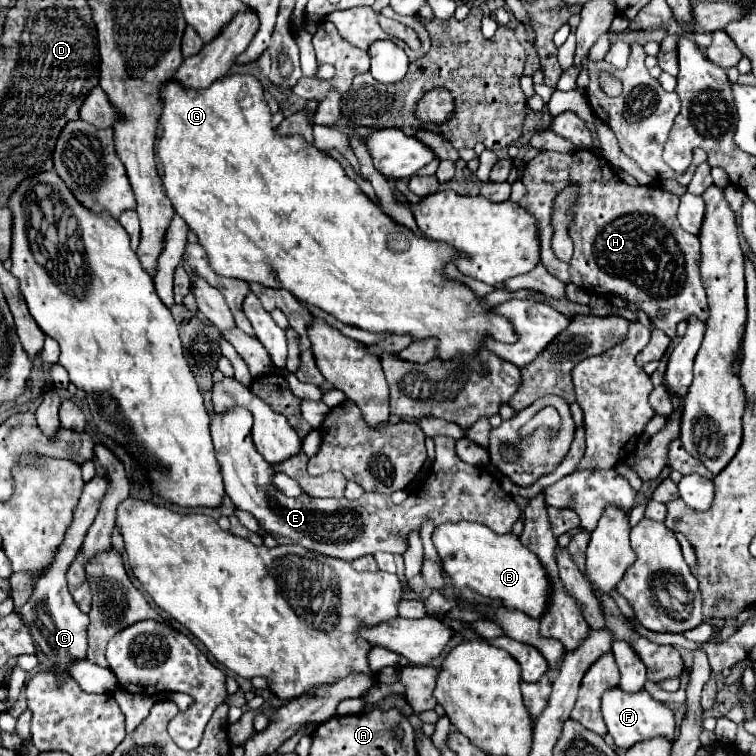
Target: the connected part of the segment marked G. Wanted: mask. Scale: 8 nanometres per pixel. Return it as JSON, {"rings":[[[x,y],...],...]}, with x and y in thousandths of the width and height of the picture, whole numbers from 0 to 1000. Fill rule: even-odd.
{"rings":[[[319,97],[298,99],[287,107],[282,107],[279,115],[274,115],[274,118],[250,118],[250,115],[237,112],[237,107],[231,107],[231,104],[218,110],[213,115],[213,155],[210,155],[210,165],[208,165],[208,205],[210,205],[213,218],[216,218],[216,221],[210,221],[210,226],[213,226],[213,239],[216,239],[218,255],[226,263],[231,282],[237,287],[242,287],[242,292],[250,298],[250,303],[261,311],[263,324],[271,329],[274,345],[287,364],[321,369],[327,374],[340,372],[340,374],[345,374],[351,380],[361,380],[361,382],[380,382],[390,393],[396,393],[398,398],[427,409],[430,414],[440,417],[451,427],[470,430],[470,433],[483,435],[483,438],[544,440],[549,448],[578,446],[581,448],[581,464],[578,464],[581,475],[599,475],[607,467],[620,467],[620,470],[628,467],[639,456],[642,443],[649,443],[652,448],[668,451],[668,454],[684,451],[684,443],[679,440],[676,430],[668,427],[668,419],[652,417],[649,411],[644,411],[620,380],[602,374],[602,372],[594,372],[586,364],[586,351],[599,343],[599,329],[594,329],[594,324],[589,324],[583,319],[567,319],[567,316],[552,313],[538,300],[530,300],[528,295],[522,295],[517,287],[512,287],[504,279],[501,271],[496,271],[472,247],[472,242],[464,234],[459,234],[459,229],[454,226],[448,213],[443,213],[430,200],[422,200],[417,192],[406,189],[398,179],[372,179],[366,173],[366,168],[358,165],[358,144],[356,144],[353,134],[348,131],[348,112],[335,99],[319,99]]]}

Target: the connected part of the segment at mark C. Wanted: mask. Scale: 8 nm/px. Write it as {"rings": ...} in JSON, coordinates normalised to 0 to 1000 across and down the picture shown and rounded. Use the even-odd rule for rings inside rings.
{"rings":[[[126,628],[120,636],[112,639],[107,663],[102,668],[102,679],[97,684],[97,694],[91,697],[91,705],[86,705],[85,714],[78,724],[78,729],[73,735],[67,747],[67,755],[54,763],[54,769],[49,769],[44,787],[36,798],[36,808],[46,808],[49,819],[30,819],[33,827],[38,829],[38,837],[44,843],[44,848],[52,853],[52,858],[67,872],[70,885],[75,888],[86,888],[89,877],[97,872],[110,872],[112,861],[115,861],[115,827],[118,827],[118,813],[112,813],[102,798],[97,795],[91,779],[89,779],[87,757],[97,742],[97,737],[102,734],[102,726],[107,724],[107,716],[118,700],[118,694],[123,692],[123,687],[128,684],[134,660],[139,657],[144,647],[144,631],[142,628]]]}

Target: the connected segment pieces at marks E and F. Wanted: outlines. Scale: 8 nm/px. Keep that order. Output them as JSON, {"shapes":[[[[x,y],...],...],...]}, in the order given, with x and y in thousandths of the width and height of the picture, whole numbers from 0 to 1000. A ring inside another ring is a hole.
{"shapes":[[[[303,541],[300,546],[282,552],[279,578],[300,655],[313,673],[329,676],[372,721],[398,721],[425,734],[470,742],[501,729],[536,731],[538,705],[544,700],[554,700],[567,684],[575,694],[618,687],[639,692],[663,708],[676,705],[676,694],[687,684],[684,665],[663,647],[663,639],[639,618],[610,610],[602,597],[602,581],[589,575],[575,578],[578,602],[567,631],[557,639],[557,644],[552,644],[552,649],[541,652],[530,668],[522,668],[509,652],[480,652],[470,663],[456,657],[422,660],[411,655],[380,657],[356,639],[361,618],[335,594],[335,583],[329,578],[332,562],[335,552],[327,541]]],[[[808,909],[795,922],[795,940],[798,940],[800,959],[813,980],[813,985],[824,993],[832,991],[837,983],[858,978],[858,975],[877,972],[877,975],[890,978],[890,970],[893,970],[890,940],[885,935],[880,935],[880,930],[864,925],[856,917],[856,911],[848,911],[843,917],[829,917],[821,909]]]]}

